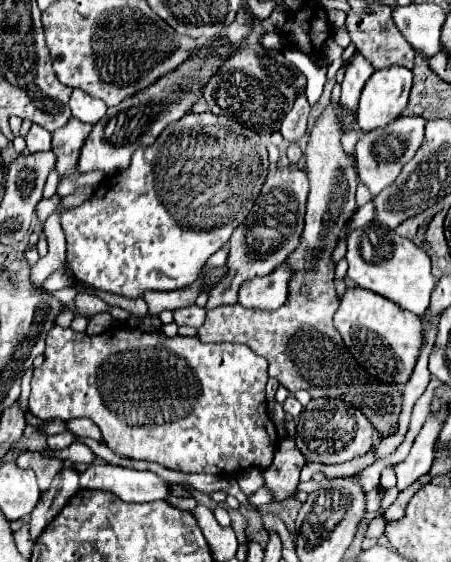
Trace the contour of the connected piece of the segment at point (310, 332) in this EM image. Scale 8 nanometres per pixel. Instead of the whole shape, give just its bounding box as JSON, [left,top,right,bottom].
[199,106,401,432]

